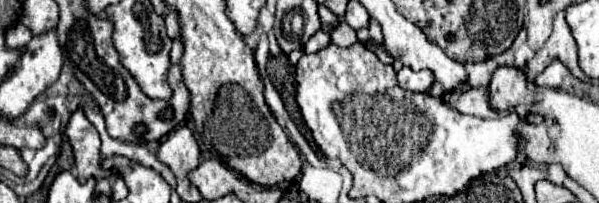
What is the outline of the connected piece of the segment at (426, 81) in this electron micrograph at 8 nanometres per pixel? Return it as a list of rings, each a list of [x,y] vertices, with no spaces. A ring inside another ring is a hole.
[[[403,67],[397,73],[399,85],[407,91],[415,91],[415,93],[425,93],[431,85],[433,85],[433,73],[429,69],[423,71],[411,71],[409,67]]]

